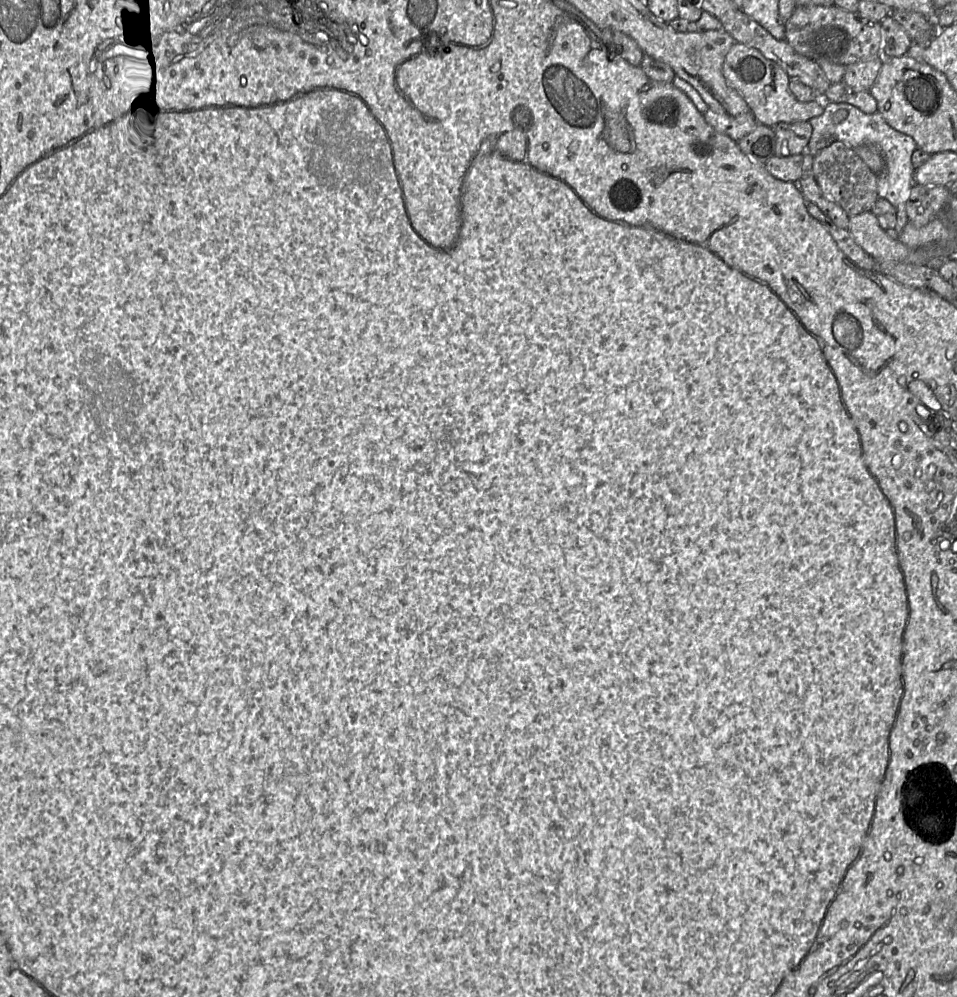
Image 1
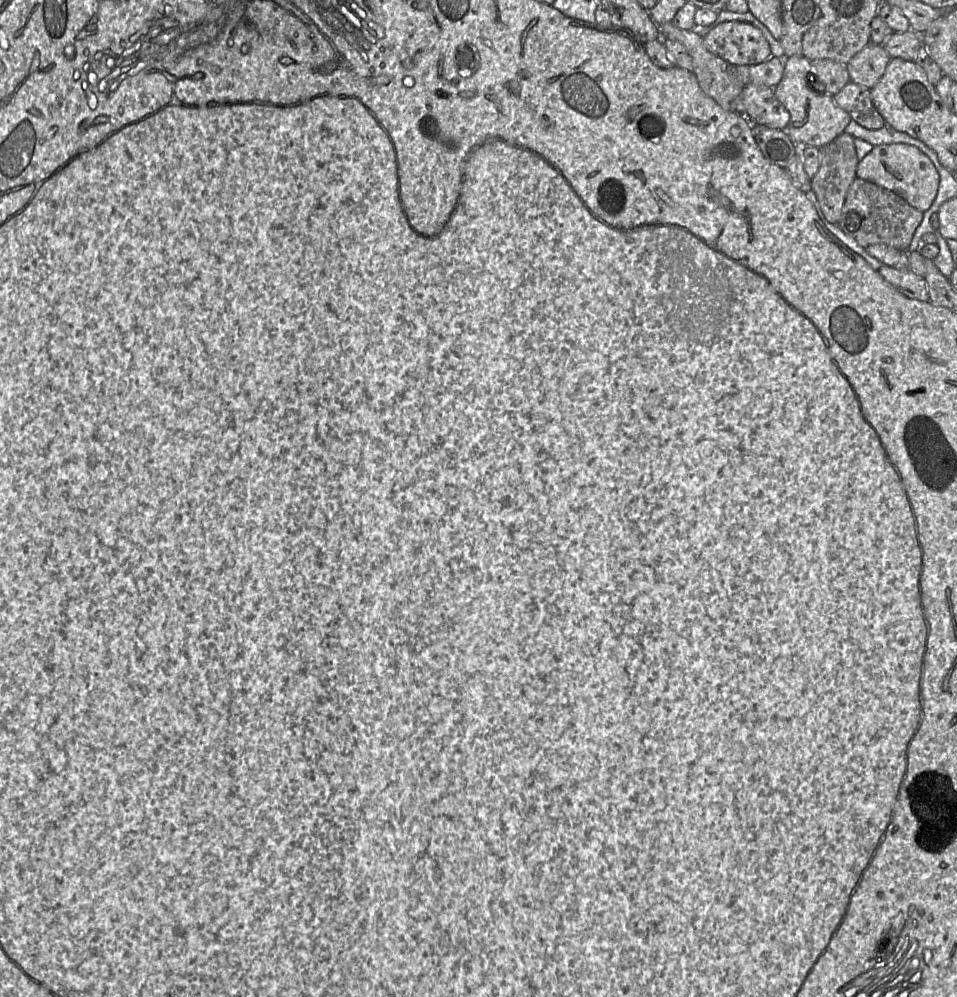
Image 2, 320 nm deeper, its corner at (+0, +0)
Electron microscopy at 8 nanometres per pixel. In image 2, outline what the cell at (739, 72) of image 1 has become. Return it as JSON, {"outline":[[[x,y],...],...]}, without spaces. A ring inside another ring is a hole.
{"outline":[[[794,55],[784,58],[784,74],[781,81],[774,87],[774,92],[780,103],[790,114],[790,120],[785,133],[797,145],[797,154],[801,146],[822,147],[837,136],[844,133],[846,126],[852,120],[848,112],[836,105],[833,96],[817,93],[809,84],[812,62],[804,55]]]}

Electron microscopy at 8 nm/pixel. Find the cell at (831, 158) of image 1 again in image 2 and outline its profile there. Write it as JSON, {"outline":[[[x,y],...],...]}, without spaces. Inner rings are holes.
{"outline":[[[857,177],[848,189],[837,225],[864,248],[884,244],[900,251],[908,251],[922,219],[923,212],[912,207],[899,194]]]}

